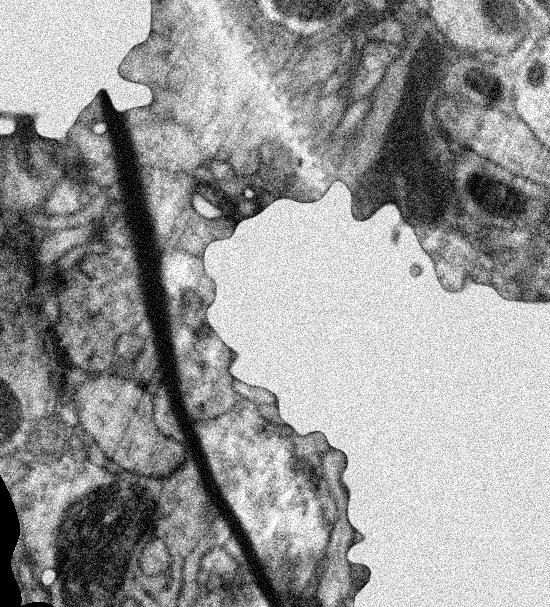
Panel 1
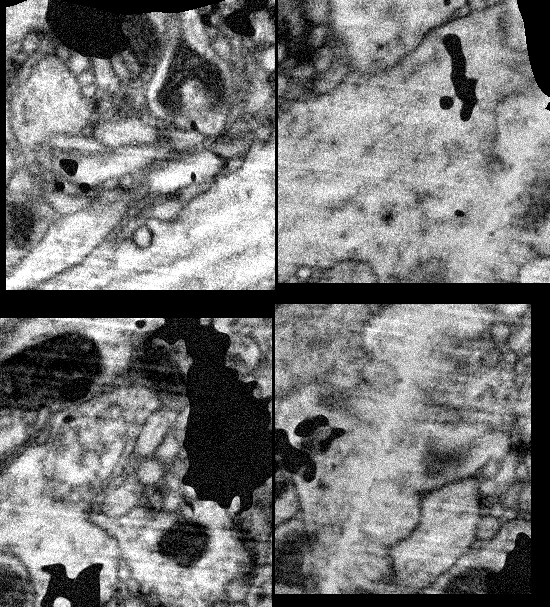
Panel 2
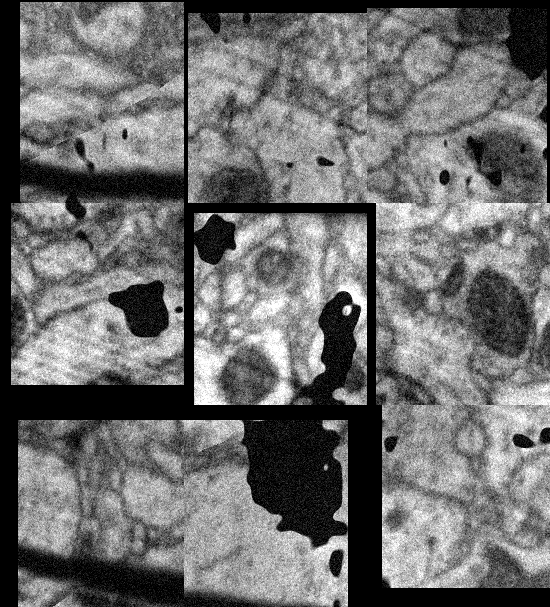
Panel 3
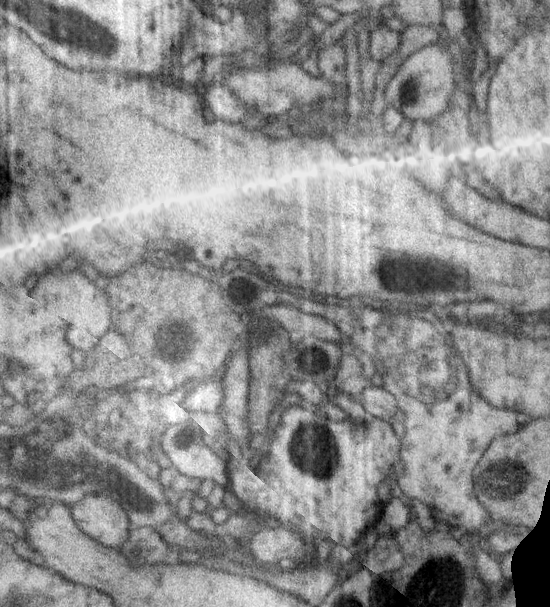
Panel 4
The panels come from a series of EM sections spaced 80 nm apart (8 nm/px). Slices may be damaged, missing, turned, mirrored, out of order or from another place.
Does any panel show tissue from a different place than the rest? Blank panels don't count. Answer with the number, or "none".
none

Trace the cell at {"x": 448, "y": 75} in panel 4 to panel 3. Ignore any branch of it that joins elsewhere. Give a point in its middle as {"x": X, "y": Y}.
{"x": 149, "y": 496}

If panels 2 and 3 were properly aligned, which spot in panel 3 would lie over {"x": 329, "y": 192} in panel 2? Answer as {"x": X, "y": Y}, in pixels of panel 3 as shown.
{"x": 222, "y": 575}

